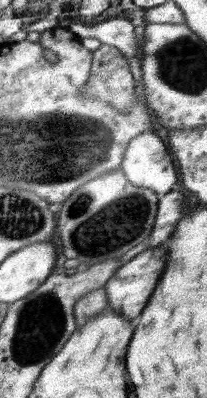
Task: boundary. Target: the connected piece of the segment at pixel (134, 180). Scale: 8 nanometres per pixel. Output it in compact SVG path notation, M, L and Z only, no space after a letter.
M147 132L129 144L120 169L131 184L167 194L177 182L173 160L159 136Z

